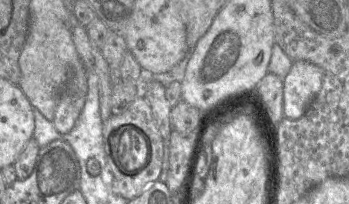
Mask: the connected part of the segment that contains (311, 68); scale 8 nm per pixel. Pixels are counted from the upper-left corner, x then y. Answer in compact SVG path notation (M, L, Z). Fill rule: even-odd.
M294 61L284 78L284 117L300 119L319 93L325 71L308 61Z

